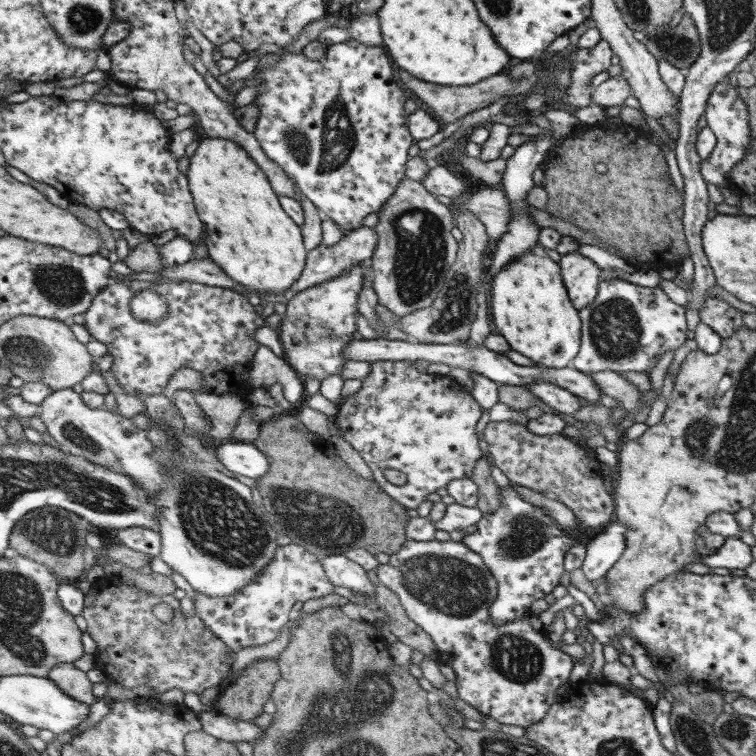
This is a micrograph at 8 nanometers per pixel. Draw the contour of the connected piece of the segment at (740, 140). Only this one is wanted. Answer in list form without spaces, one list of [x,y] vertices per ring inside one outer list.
[[[728,79],[720,81],[707,97],[704,110],[706,127],[713,132],[716,142],[709,159],[700,160],[699,174],[705,182],[716,187],[725,185],[726,174],[748,154],[752,142],[750,126],[747,123],[749,113],[743,99],[739,97],[740,94],[735,90],[735,86],[732,86]]]

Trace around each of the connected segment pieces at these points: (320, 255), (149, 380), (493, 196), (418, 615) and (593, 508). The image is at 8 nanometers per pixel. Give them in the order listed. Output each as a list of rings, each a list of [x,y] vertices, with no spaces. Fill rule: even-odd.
[[[362,226],[361,228],[347,232],[338,243],[332,246],[321,245],[311,250],[311,252],[308,251],[307,260],[305,260],[307,264],[305,264],[305,268],[303,268],[301,278],[294,284],[293,288],[285,292],[284,296],[286,299],[291,300],[299,292],[307,288],[325,283],[325,281],[343,275],[343,273],[353,267],[355,263],[370,261],[373,254],[375,254],[378,242],[379,233],[377,233],[377,229],[375,229],[375,227],[369,228],[369,226]]]
[[[157,278],[155,281],[121,280],[110,283],[94,300],[90,310],[83,315],[85,328],[91,338],[107,346],[113,356],[110,371],[119,385],[131,395],[137,392],[151,395],[162,394],[173,375],[183,367],[203,373],[205,386],[201,392],[211,397],[232,395],[243,398],[252,394],[252,400],[245,402],[233,432],[228,439],[241,443],[256,444],[262,423],[253,420],[255,389],[248,384],[249,371],[255,362],[255,355],[263,347],[255,340],[255,331],[265,320],[255,311],[255,302],[248,296],[229,288],[219,288],[199,281],[176,281]],[[153,290],[169,303],[169,314],[159,322],[147,322],[135,318],[131,301],[137,292]],[[237,380],[243,381],[243,388],[235,388]]]
[[[488,186],[472,196],[460,205],[452,206],[456,214],[459,208],[467,208],[479,216],[479,220],[486,224],[487,232],[493,242],[501,239],[503,233],[509,229],[509,223],[513,219],[513,206],[507,198],[507,192],[503,188],[497,189],[494,186]]]
[[[409,540],[405,543],[399,552],[390,556],[390,561],[387,564],[383,564],[377,569],[379,581],[383,582],[385,586],[389,587],[394,594],[399,597],[400,608],[407,611],[409,618],[415,622],[423,631],[427,632],[432,638],[441,652],[440,661],[443,664],[451,665],[457,673],[457,679],[455,681],[459,697],[473,706],[477,711],[491,719],[498,721],[500,724],[513,724],[513,726],[520,726],[521,728],[529,728],[539,724],[541,720],[545,719],[547,712],[550,711],[551,706],[560,699],[557,696],[557,690],[569,681],[571,676],[571,670],[573,670],[573,658],[571,655],[566,654],[563,650],[555,648],[551,644],[551,640],[548,633],[537,632],[531,624],[532,613],[529,615],[523,615],[519,617],[517,621],[511,621],[509,624],[496,624],[494,617],[491,616],[491,604],[498,599],[499,581],[494,574],[491,574],[490,569],[487,567],[483,556],[480,556],[477,552],[474,552],[469,546],[463,542],[439,542],[439,540],[431,540],[420,542],[419,540]]]
[[[511,420],[491,421],[483,433],[491,462],[505,473],[510,482],[546,493],[565,504],[575,514],[578,528],[574,532],[577,535],[589,534],[587,530],[595,530],[611,520],[614,500],[611,500],[605,480],[599,474],[600,460],[581,444],[563,433],[537,435],[527,424]]]

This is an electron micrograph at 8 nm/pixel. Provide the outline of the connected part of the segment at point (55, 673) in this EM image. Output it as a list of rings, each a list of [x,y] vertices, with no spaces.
[[[73,663],[57,664],[51,670],[49,678],[75,700],[83,701],[89,705],[99,702],[100,698],[95,695],[93,690],[94,683],[87,678],[85,672],[76,668]]]

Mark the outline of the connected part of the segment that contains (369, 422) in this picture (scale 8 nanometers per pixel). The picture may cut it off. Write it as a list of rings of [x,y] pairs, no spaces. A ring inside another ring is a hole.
[[[375,361],[371,363],[371,374],[362,381],[362,386],[353,395],[349,395],[339,403],[339,409],[336,415],[336,421],[338,426],[342,429],[342,436],[349,442],[358,454],[365,460],[366,464],[373,472],[375,481],[380,485],[385,493],[397,500],[400,504],[405,505],[408,509],[416,509],[423,504],[423,501],[435,498],[435,492],[439,488],[447,490],[448,484],[453,480],[472,478],[475,472],[475,468],[479,460],[481,460],[485,454],[485,449],[479,446],[479,439],[481,436],[477,434],[477,424],[481,420],[481,405],[477,402],[475,395],[470,387],[466,387],[464,384],[459,384],[457,380],[454,380],[451,376],[446,375],[434,375],[434,374],[422,374],[419,370],[415,370],[411,366],[411,361]],[[387,468],[393,468],[393,470],[399,470],[406,475],[407,482],[404,485],[396,486],[391,484],[387,478],[385,478],[385,470]]]

